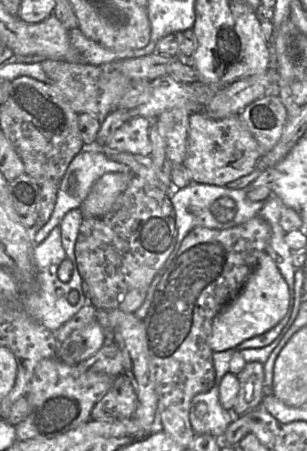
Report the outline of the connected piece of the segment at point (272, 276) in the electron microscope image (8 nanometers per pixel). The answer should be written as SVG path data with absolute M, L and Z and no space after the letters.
M263 254L238 295L217 315L212 324L209 345L213 352L234 349L241 342L261 335L276 326L290 304L288 285L275 262Z

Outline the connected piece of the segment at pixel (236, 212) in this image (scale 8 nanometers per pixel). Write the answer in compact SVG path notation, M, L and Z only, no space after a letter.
M192 182L184 188L177 188L171 193L171 201L176 215L177 240L173 251L166 261L171 265L185 236L195 227L224 230L246 223L259 214L265 201L251 201L245 189L230 189L227 186L216 186Z

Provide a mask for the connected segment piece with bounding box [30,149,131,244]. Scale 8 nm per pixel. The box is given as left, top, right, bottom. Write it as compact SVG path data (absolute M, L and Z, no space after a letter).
M83 149L77 154L70 162L65 174L59 182L56 203L49 221L43 227L37 228L34 234L30 231L34 244L42 243L50 232L60 225L62 219L69 210L79 209L93 184L102 175L109 172L130 173L131 170L127 165L110 159L105 153L100 151L84 151Z

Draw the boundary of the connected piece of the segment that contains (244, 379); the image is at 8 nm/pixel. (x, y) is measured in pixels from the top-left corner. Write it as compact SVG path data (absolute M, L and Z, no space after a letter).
M249 362L237 375L239 392L232 412L239 416L261 405L264 386L264 365L259 362Z

